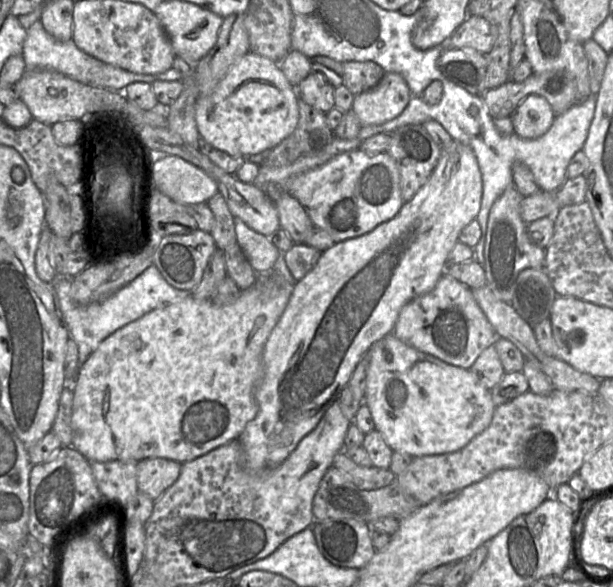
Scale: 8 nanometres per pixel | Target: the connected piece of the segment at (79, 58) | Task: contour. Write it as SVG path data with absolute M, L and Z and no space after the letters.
M40 20L36 21L26 29L26 39L23 45L22 56L26 64L26 70L53 70L80 83L106 88L117 92L122 92L127 85L134 82L146 82L151 84L155 80L182 81L181 74L173 67L165 72L150 75L137 74L106 64L78 49L73 40L62 42L55 39L44 29Z

